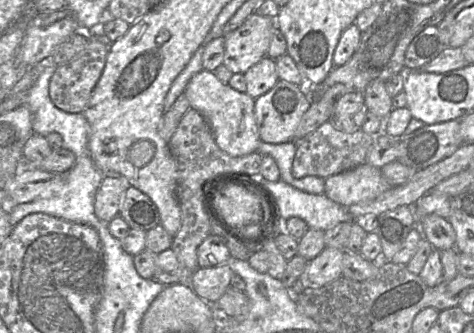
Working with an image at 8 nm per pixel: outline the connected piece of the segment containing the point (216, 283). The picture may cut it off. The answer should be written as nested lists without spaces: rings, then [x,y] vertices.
[[[227,263],[201,268],[191,275],[189,284],[195,293],[209,304],[216,304],[230,286],[234,271]]]

